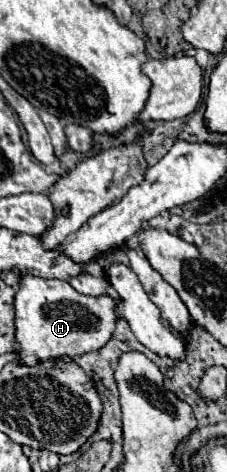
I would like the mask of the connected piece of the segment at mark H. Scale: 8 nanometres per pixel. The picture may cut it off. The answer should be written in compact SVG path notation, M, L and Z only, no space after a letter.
M24 274L16 292L16 352L22 364L36 360L56 360L60 356L74 358L90 350L102 348L116 328L118 300L112 296L84 296L70 282L56 278L40 278Z

